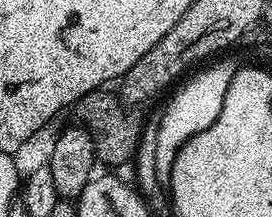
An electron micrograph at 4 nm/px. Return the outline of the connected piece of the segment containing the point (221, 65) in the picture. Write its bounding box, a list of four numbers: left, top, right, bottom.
[156,59,239,188]

